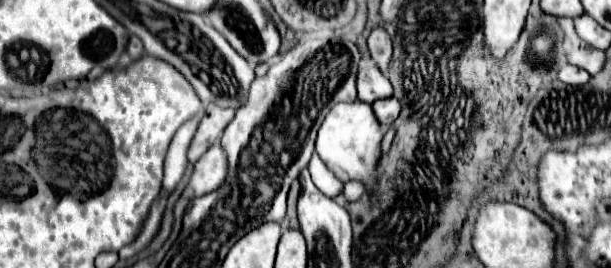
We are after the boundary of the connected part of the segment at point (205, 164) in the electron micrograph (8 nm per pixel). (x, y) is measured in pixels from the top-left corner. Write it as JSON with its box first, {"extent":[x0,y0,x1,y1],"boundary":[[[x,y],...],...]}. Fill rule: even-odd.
{"extent":[175,144,229,218],"boundary":[[[219,144],[211,146],[201,156],[201,160],[195,164],[193,176],[191,176],[183,196],[175,204],[175,218],[179,218],[183,214],[189,200],[193,200],[197,196],[205,196],[205,194],[221,188],[221,184],[225,182],[225,176],[227,176],[227,168],[229,166],[225,160],[225,150]]]}

